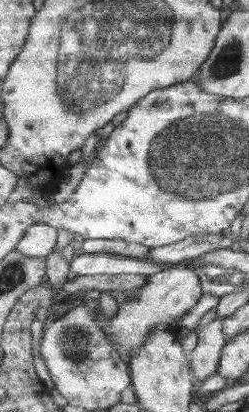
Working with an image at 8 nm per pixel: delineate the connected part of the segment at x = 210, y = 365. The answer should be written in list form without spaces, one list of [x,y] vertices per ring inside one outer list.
[[[216,318],[196,331],[198,340],[195,348],[188,353],[190,369],[197,379],[205,379],[217,373],[220,355],[226,344],[223,320]]]

